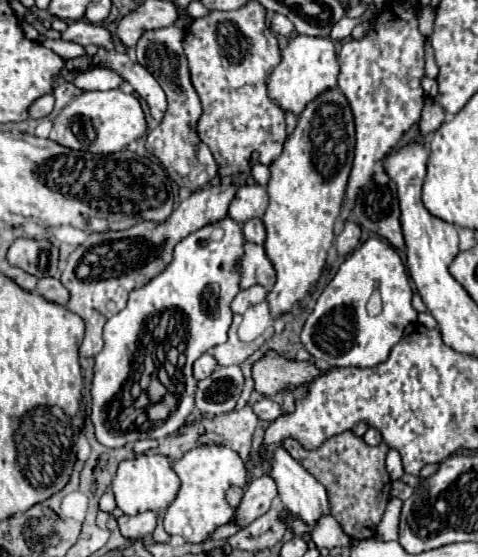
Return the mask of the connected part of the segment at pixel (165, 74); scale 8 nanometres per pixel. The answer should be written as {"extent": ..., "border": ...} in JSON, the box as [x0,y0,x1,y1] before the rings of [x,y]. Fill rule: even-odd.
{"extent":[135,28,217,190],"border":[[[183,28],[145,30],[135,50],[137,50],[137,62],[155,76],[155,80],[165,90],[169,100],[169,108],[161,124],[155,130],[151,130],[147,136],[147,150],[161,160],[161,164],[167,168],[169,178],[177,182],[177,186],[197,190],[217,176],[217,166],[207,146],[203,146],[203,142],[199,142],[199,136],[195,134],[201,106],[199,106],[199,96],[195,94],[189,80],[189,66],[183,52],[183,40],[185,40]]]}

